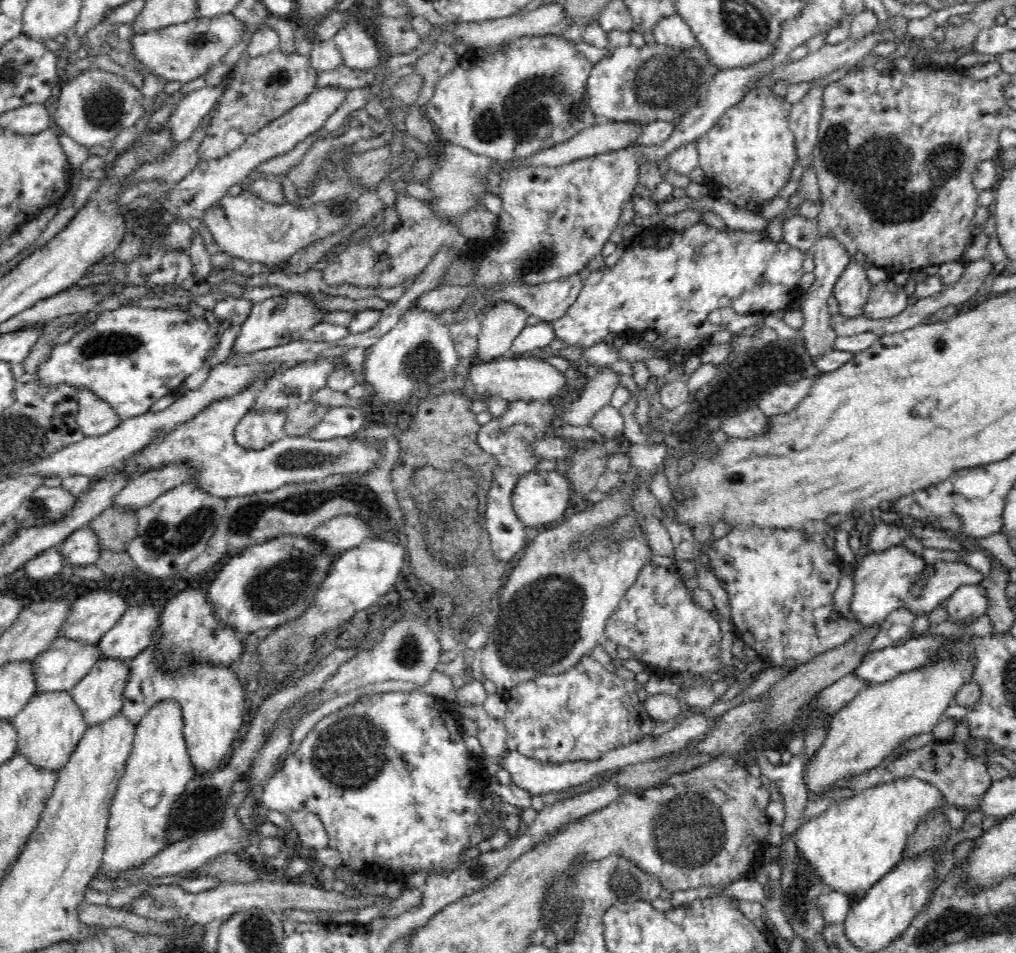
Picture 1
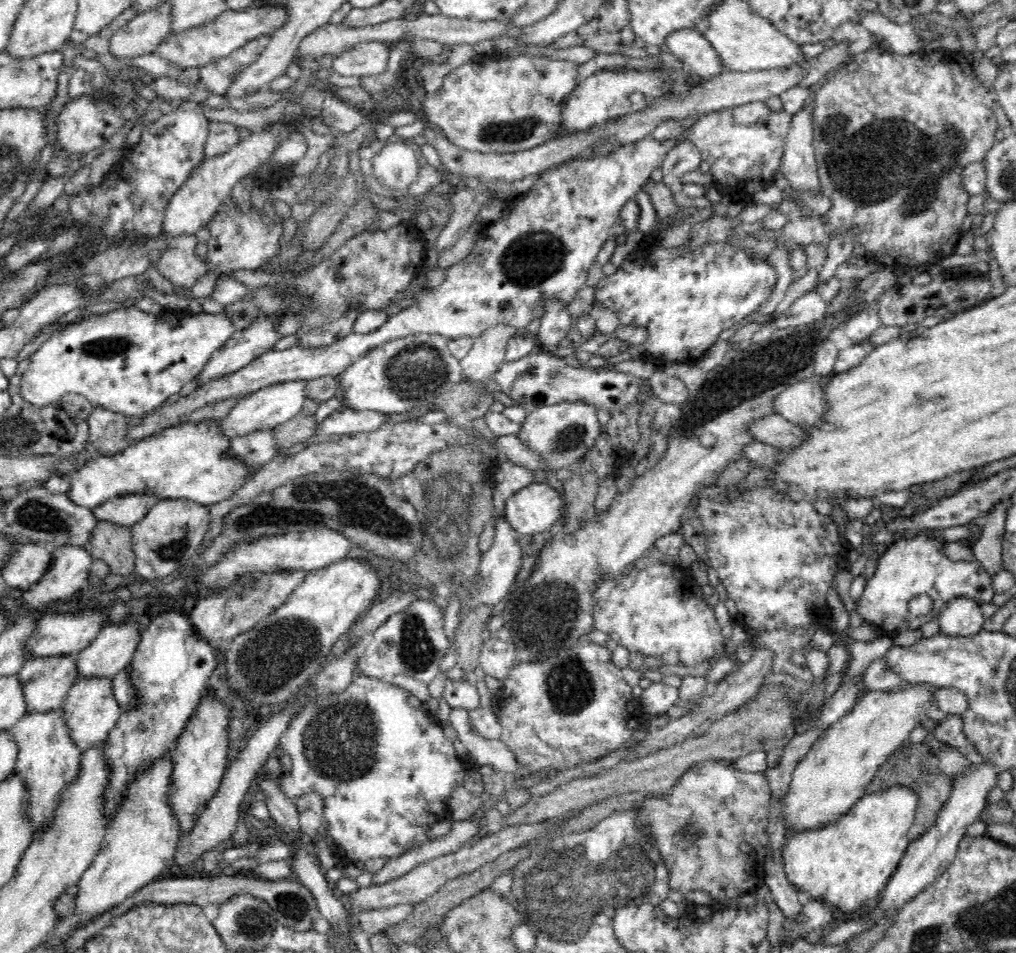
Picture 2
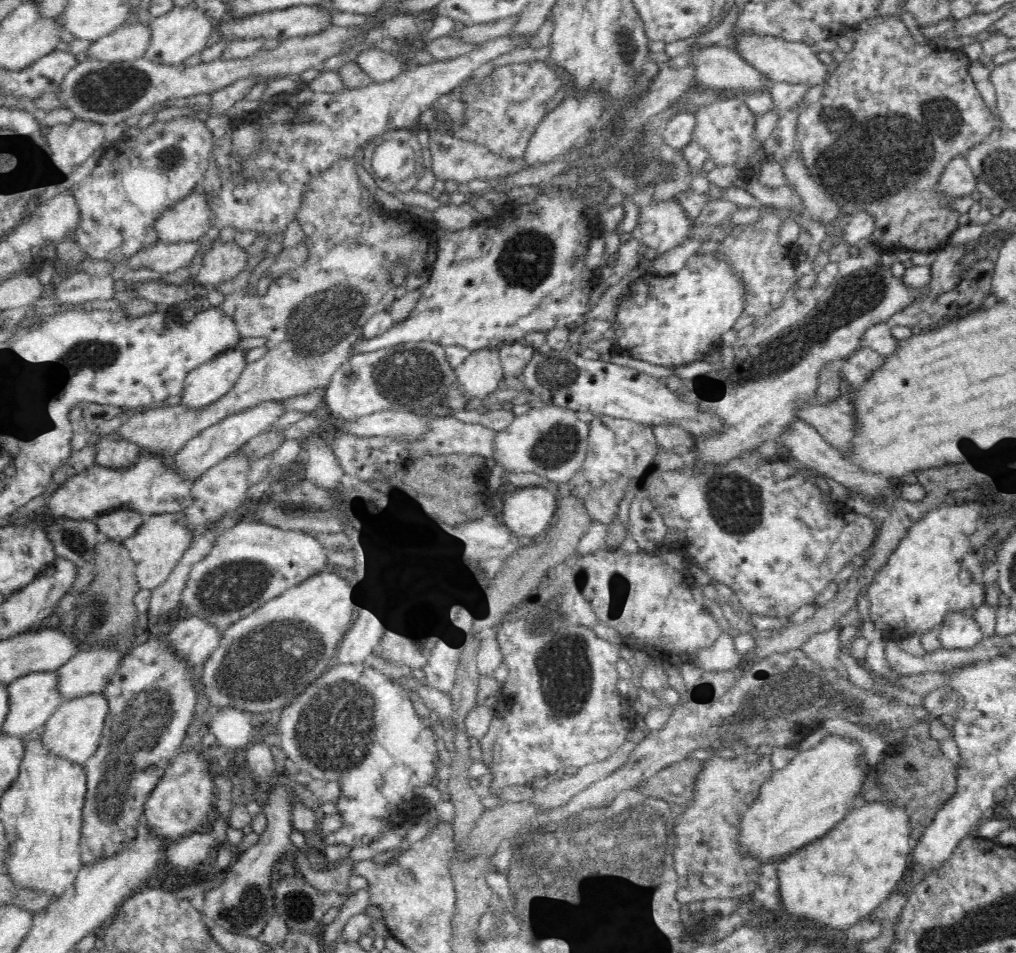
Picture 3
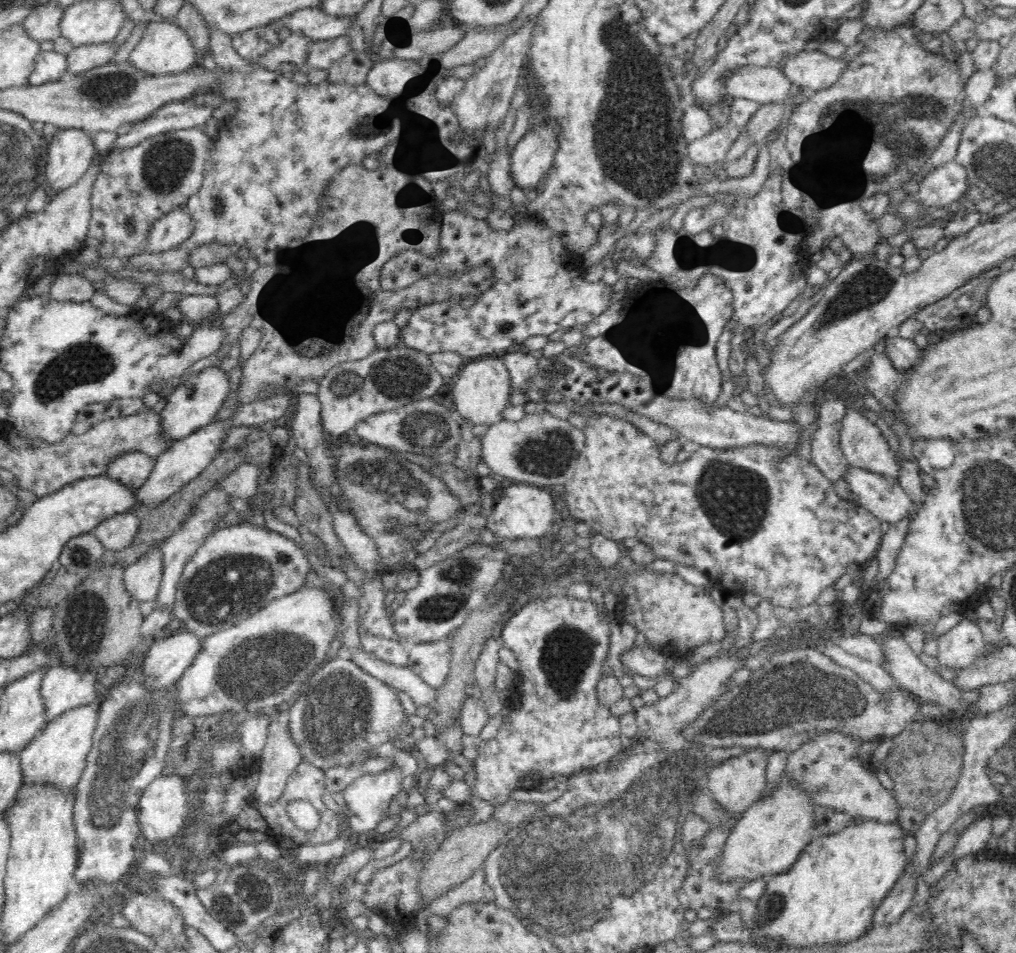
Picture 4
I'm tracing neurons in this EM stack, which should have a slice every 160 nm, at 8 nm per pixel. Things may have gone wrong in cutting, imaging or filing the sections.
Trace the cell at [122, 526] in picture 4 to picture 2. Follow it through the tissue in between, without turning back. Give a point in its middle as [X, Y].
[127, 510]

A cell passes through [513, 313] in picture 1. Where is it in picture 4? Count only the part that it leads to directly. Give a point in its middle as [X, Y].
[483, 391]

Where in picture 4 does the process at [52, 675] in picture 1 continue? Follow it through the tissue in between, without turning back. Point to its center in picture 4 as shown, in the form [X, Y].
[21, 717]

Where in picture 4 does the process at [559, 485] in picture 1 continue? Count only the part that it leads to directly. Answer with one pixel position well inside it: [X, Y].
[524, 511]

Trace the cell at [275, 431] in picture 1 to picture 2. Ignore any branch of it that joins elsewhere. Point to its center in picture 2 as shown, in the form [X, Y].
[257, 449]

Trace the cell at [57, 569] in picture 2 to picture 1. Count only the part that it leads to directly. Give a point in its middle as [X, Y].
[83, 547]

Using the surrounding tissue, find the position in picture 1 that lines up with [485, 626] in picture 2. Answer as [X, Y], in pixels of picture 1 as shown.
[485, 626]

